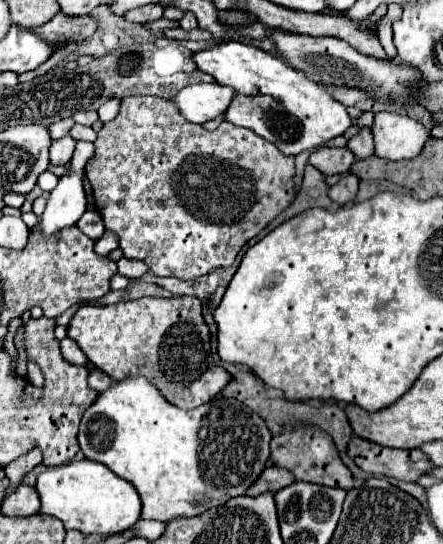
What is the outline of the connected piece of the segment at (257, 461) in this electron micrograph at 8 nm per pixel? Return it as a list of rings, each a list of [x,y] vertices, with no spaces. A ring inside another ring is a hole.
[[[137,376],[137,378],[125,378],[117,384],[113,384],[107,392],[99,394],[95,404],[83,414],[83,420],[81,420],[81,428],[79,428],[79,444],[81,444],[81,452],[89,458],[89,460],[95,460],[95,462],[103,462],[107,468],[111,468],[119,478],[127,480],[129,484],[135,486],[137,494],[141,496],[141,518],[143,520],[159,520],[159,522],[171,522],[175,518],[191,518],[191,516],[199,516],[211,508],[217,508],[217,506],[223,506],[229,498],[235,498],[235,496],[245,496],[247,488],[261,476],[259,472],[263,472],[263,468],[267,466],[269,462],[269,442],[271,442],[271,432],[267,428],[267,424],[259,418],[259,414],[255,414],[249,406],[245,406],[243,402],[235,400],[235,398],[229,398],[229,406],[227,406],[227,400],[225,398],[215,398],[215,402],[207,402],[191,412],[187,410],[181,410],[181,408],[175,408],[173,404],[169,404],[159,390],[155,390],[155,386],[151,382],[147,382],[143,376]]]

